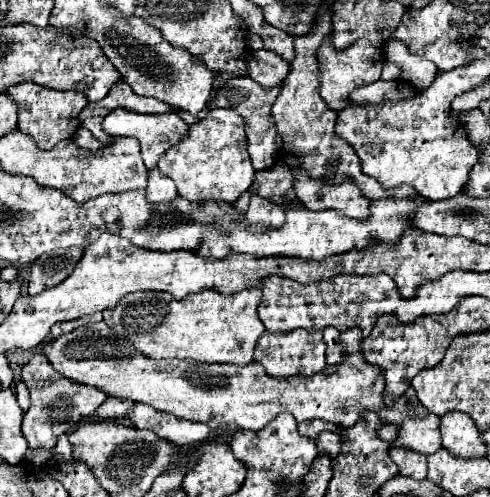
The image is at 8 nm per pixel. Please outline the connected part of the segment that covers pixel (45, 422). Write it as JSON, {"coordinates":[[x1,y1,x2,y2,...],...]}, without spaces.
{"coordinates":[[35,354,33,360,23,366,21,380,25,382,25,386,31,394,31,406,23,418,23,434,29,442,31,452,35,452,37,448,51,450,61,434,69,432,83,418,91,416,107,398,107,394,103,390,97,390,93,386,77,386,75,382,61,378,53,370,53,366,49,366,49,362,45,362,45,358,41,354]]}

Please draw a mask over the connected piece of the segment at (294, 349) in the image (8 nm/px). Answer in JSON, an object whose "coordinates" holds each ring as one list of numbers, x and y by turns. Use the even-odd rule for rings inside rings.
{"coordinates":[[293,330,293,332,285,332,285,334,271,334,265,332,255,346,255,354,253,354,253,362,261,364,265,368,265,372,273,378,291,378,291,376,313,376,319,374,327,362,325,362,325,340,323,340,323,332,321,330]]}

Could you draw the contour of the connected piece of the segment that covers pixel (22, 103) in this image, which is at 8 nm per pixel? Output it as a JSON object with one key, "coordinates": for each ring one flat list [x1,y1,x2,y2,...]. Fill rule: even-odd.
{"coordinates":[[25,82,25,84,17,84,17,86,9,86,9,90,5,92,7,96,13,98,13,102,17,104,17,114,19,114,19,124,17,128,23,134,29,134,39,148,43,150,51,150,57,142,71,138,79,124,79,112,89,104,89,100,85,98,85,94,81,92,59,92,59,90,49,90,45,86,39,86,35,82]]}

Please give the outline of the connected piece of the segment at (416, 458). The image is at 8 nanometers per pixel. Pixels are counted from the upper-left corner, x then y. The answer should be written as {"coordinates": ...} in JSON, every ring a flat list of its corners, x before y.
{"coordinates":[[391,446,389,454,397,464,401,476,409,476,415,480,427,478,427,456,417,454,405,446]]}

